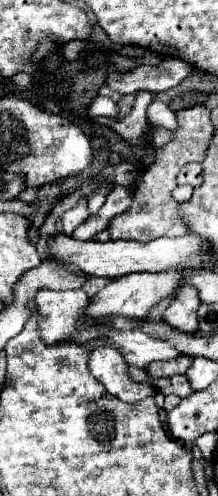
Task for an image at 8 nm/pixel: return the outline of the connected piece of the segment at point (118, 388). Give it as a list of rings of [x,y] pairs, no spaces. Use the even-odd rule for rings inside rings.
[[[108,344],[92,350],[88,364],[92,376],[102,382],[110,394],[124,402],[138,402],[158,392],[148,382],[134,382],[128,374],[128,364],[124,356]]]

